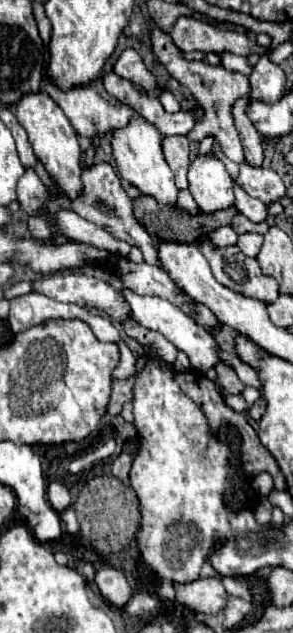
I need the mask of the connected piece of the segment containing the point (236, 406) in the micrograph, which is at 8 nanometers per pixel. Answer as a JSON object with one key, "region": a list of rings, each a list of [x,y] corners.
{"region":[[[226,395],[224,401],[226,401],[226,405],[228,405],[230,409],[234,409],[234,411],[238,411],[238,413],[244,413],[244,411],[248,409],[248,405],[246,405],[246,401],[244,401],[242,395]]]}

